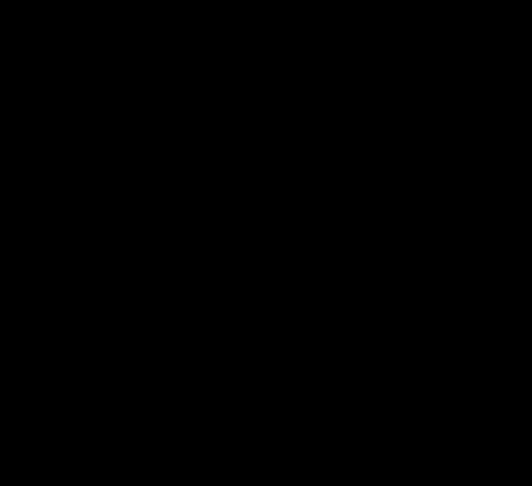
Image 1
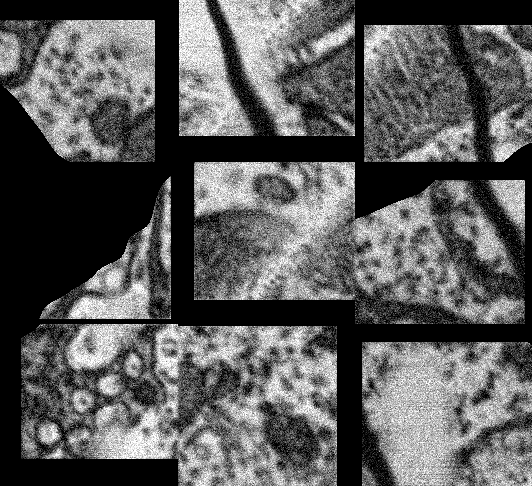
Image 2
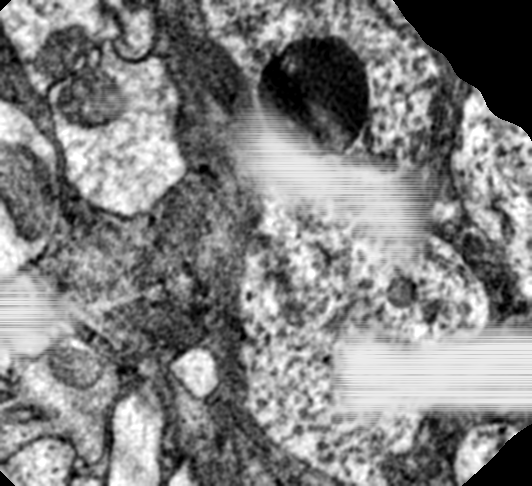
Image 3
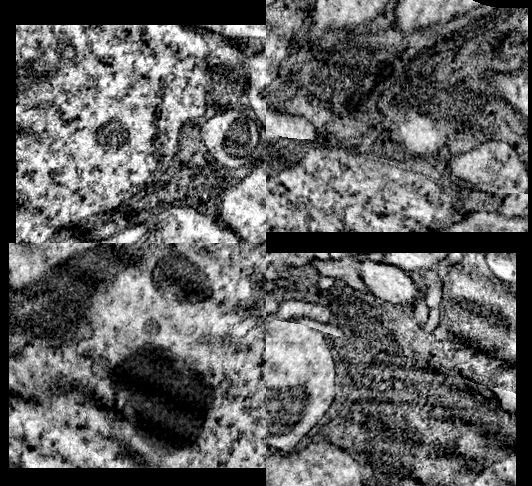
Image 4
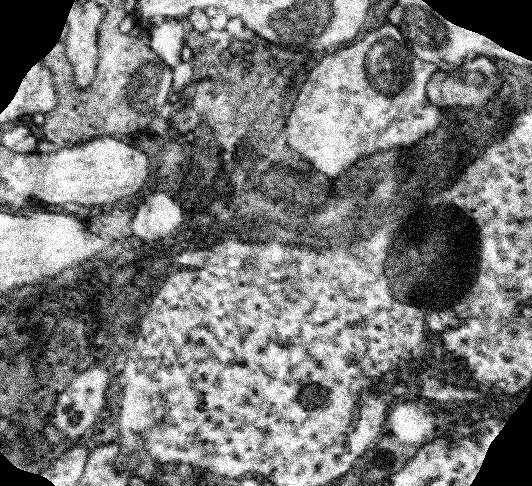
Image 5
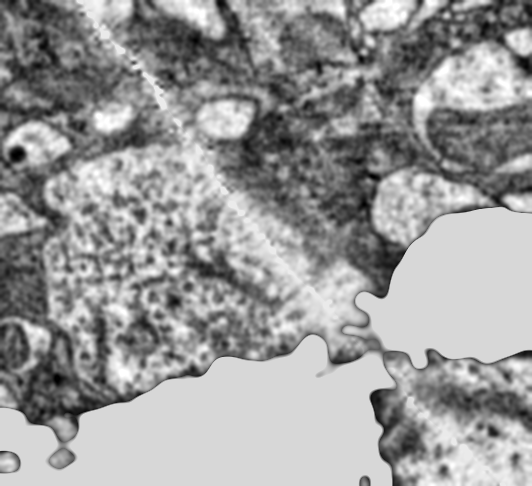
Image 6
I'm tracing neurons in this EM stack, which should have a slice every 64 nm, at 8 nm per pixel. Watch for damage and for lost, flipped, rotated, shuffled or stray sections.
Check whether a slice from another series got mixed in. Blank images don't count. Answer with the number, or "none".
2

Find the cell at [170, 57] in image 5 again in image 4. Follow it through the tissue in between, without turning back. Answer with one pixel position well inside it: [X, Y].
[389, 283]

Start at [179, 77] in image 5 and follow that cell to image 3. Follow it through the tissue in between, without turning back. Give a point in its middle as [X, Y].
[67, 328]

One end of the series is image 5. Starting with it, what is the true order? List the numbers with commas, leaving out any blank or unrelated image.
5, 3, 6, 4

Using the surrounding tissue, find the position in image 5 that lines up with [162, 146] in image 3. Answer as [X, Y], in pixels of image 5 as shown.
[352, 138]

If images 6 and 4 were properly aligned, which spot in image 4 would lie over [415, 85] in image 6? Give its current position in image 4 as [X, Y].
[334, 351]

